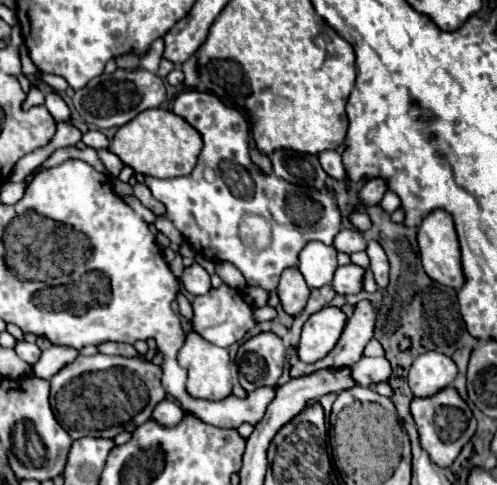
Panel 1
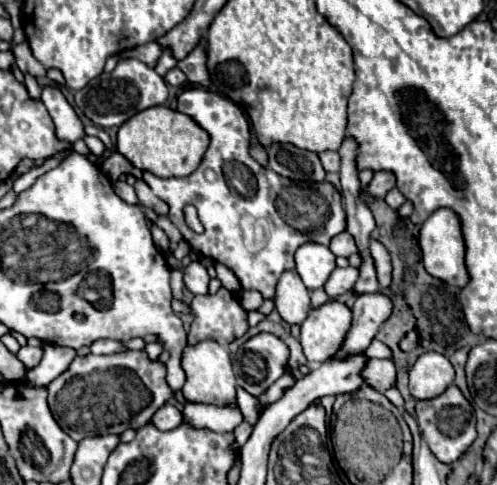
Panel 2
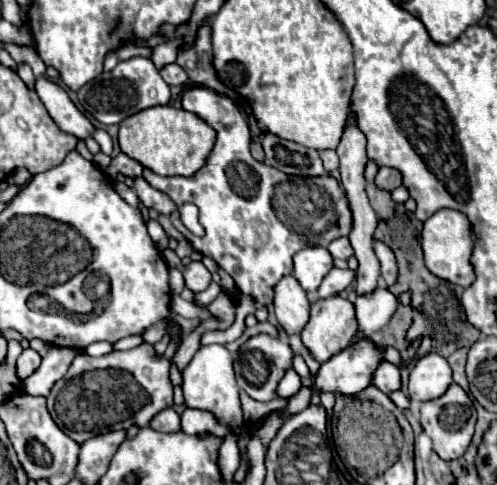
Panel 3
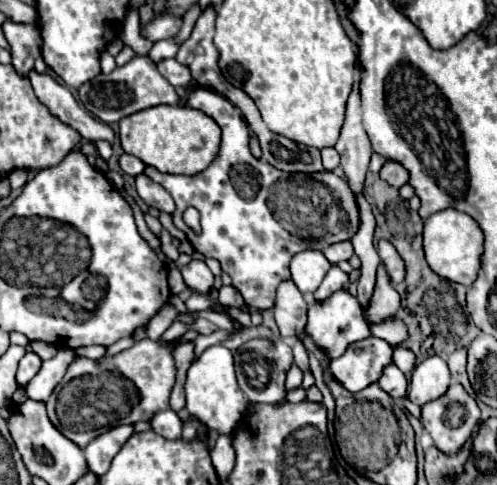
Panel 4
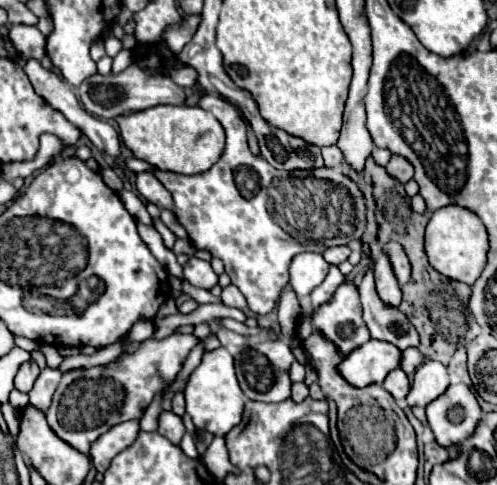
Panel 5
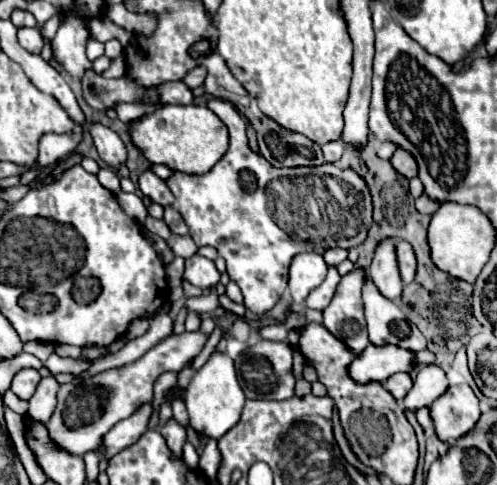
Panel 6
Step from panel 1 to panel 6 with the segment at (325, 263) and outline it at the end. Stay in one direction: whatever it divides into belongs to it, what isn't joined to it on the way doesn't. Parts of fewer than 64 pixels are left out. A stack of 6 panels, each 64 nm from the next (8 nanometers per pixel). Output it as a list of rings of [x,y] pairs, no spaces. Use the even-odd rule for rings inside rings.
[[[316,252],[294,256],[294,260],[290,264],[290,280],[288,280],[292,302],[294,304],[304,302],[306,296],[310,294],[310,290],[314,290],[316,286],[322,284],[326,270],[328,270],[328,266],[324,264],[324,258]]]

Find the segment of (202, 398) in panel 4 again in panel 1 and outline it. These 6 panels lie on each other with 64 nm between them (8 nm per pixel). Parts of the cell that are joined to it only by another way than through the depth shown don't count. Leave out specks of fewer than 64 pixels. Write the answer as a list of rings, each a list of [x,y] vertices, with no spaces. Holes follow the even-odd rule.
[[[188,332],[186,342],[182,350],[178,352],[178,364],[186,368],[188,382],[186,392],[192,398],[204,398],[204,400],[224,400],[232,394],[232,376],[230,376],[230,358],[228,350],[214,346],[206,342],[202,336],[196,336],[196,332]]]

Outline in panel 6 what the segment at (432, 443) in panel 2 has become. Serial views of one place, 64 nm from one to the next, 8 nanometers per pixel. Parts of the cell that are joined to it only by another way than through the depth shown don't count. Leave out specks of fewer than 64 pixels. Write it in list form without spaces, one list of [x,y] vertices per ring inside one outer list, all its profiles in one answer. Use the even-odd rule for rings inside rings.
[[[468,384],[450,386],[430,406],[436,434],[444,442],[458,440],[464,432],[470,432],[480,418],[478,398]]]

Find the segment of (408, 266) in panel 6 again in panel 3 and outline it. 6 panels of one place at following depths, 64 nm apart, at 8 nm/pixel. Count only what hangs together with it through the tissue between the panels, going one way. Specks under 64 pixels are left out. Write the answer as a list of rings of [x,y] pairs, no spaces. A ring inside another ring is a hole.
[[[376,240],[374,242],[374,248],[376,248],[376,256],[380,260],[380,266],[382,266],[382,282],[386,286],[392,286],[396,280],[398,280],[398,264],[396,264],[396,256],[392,252],[392,248],[388,248],[384,242]]]

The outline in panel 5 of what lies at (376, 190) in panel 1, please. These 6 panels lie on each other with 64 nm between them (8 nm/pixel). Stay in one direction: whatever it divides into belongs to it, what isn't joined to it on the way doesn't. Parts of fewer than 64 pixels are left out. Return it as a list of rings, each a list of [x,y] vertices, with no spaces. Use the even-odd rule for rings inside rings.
[[[392,154],[392,158],[390,158],[386,168],[388,168],[388,174],[396,176],[396,180],[400,180],[402,184],[406,184],[414,176],[412,164],[404,156],[398,156],[398,154]]]

